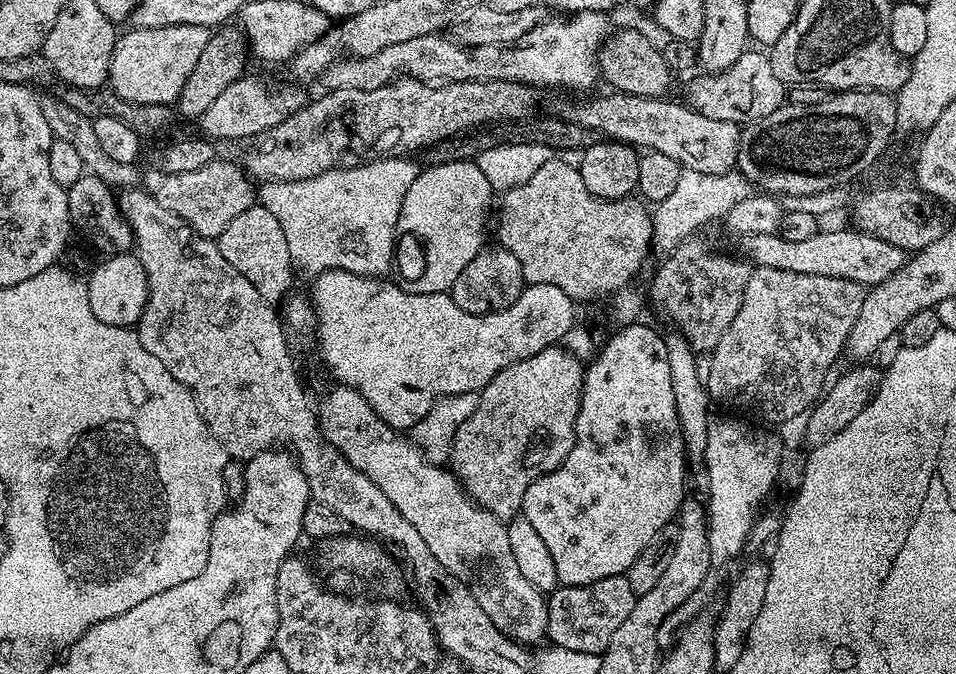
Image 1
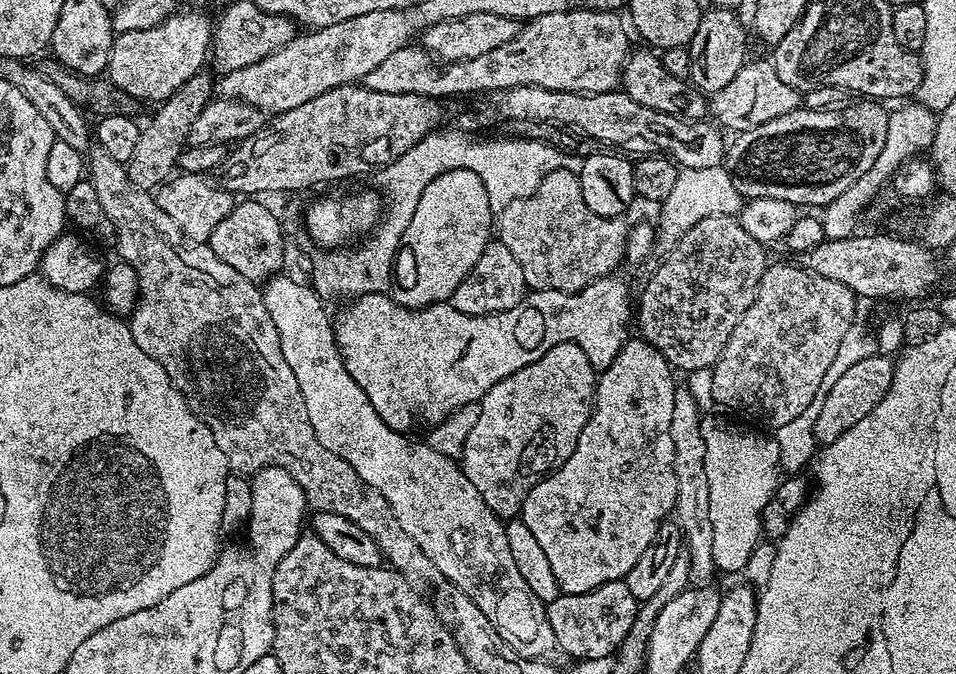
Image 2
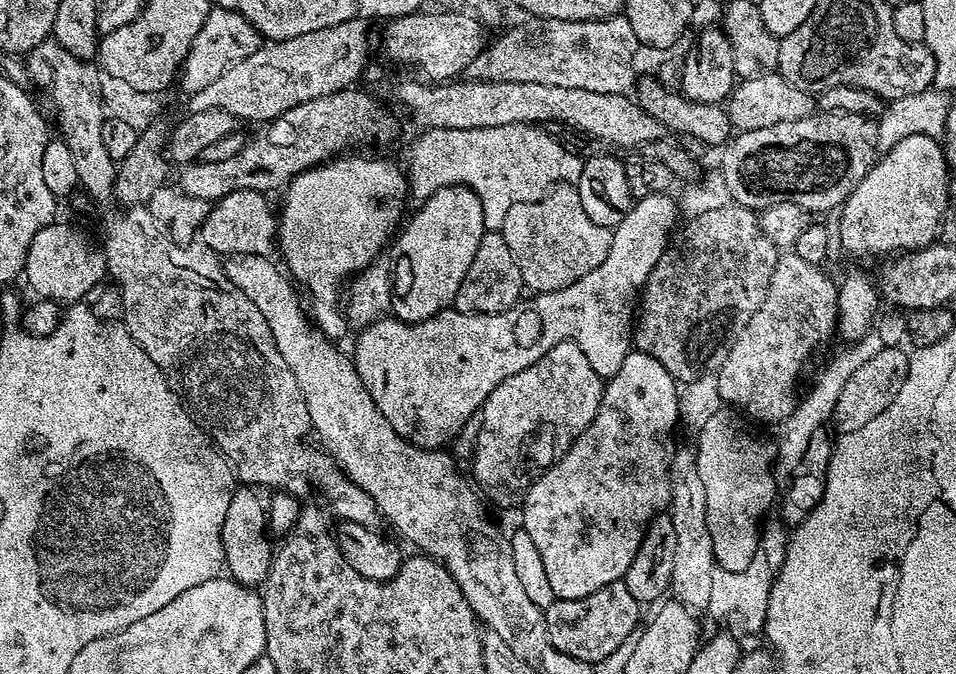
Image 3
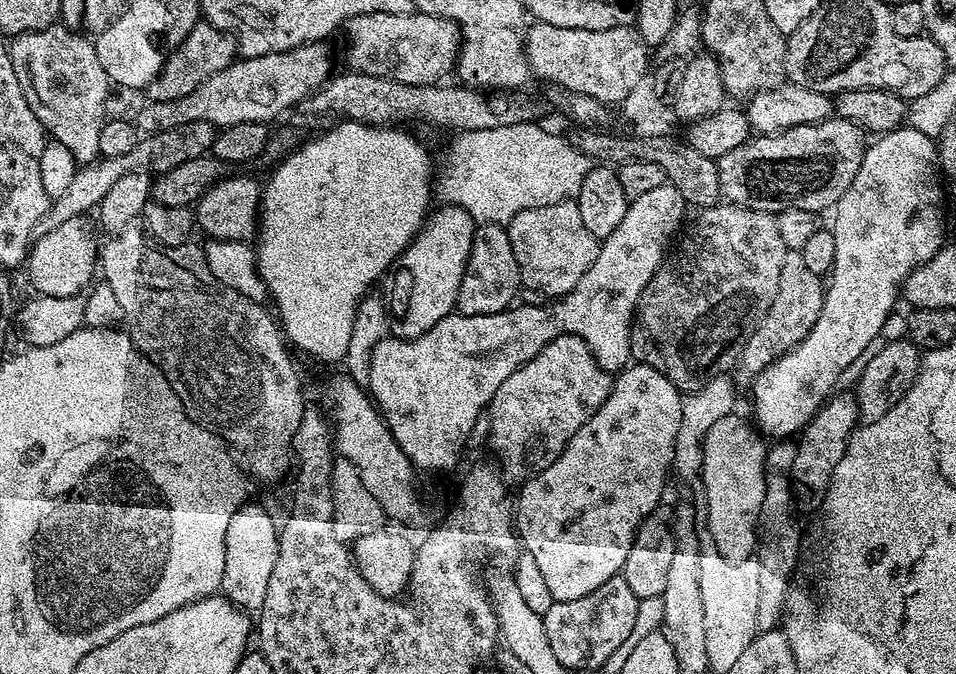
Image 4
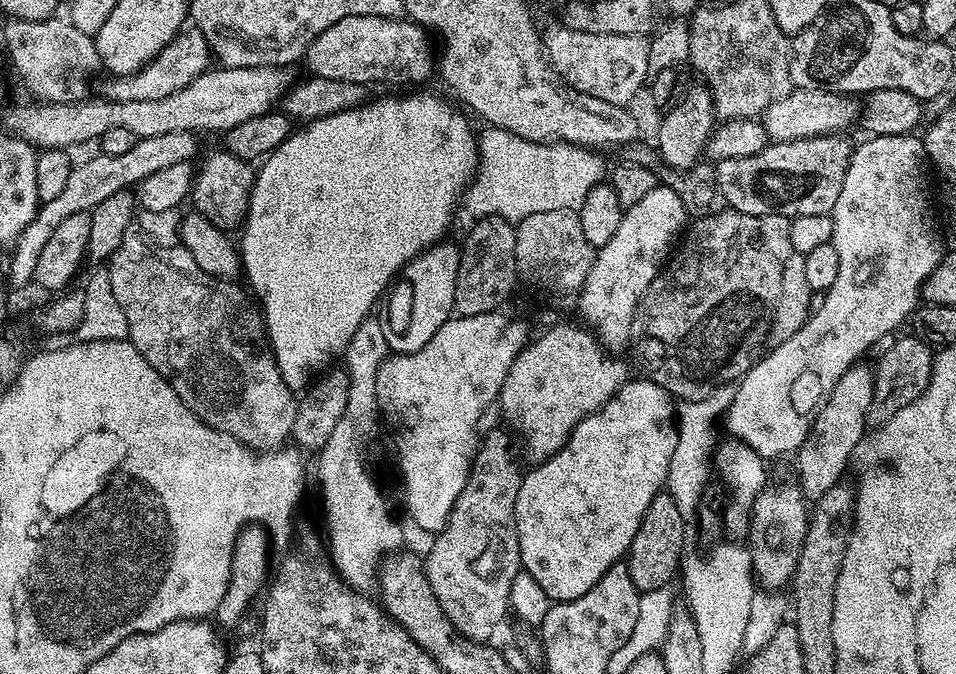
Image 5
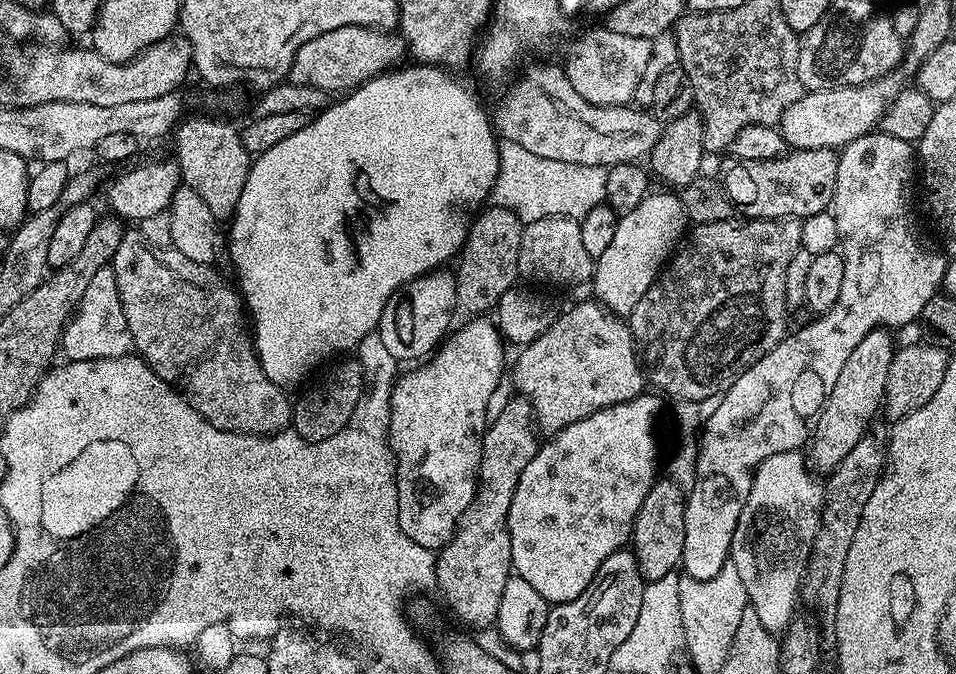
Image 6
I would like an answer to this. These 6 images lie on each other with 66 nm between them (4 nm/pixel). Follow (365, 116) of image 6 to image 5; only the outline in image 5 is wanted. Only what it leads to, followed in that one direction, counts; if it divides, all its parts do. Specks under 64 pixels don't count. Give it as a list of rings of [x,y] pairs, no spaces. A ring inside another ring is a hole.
[[[408,91],[412,92],[406,93],[405,96],[369,99],[359,108],[342,110],[338,114],[330,114],[326,118],[318,118],[297,127],[292,135],[286,138],[286,142],[282,142],[282,146],[264,157],[256,172],[248,217],[243,222],[242,231],[239,233],[241,236],[238,236],[240,263],[243,275],[248,275],[247,287],[258,301],[258,307],[264,317],[264,331],[272,356],[276,359],[286,386],[293,390],[307,388],[317,374],[323,373],[329,365],[339,361],[350,346],[350,338],[354,338],[354,330],[358,330],[358,326],[362,326],[362,322],[369,319],[371,312],[368,311],[375,306],[380,295],[381,299],[389,291],[400,269],[406,267],[424,249],[441,243],[447,237],[444,235],[452,224],[452,211],[458,208],[465,190],[476,175],[478,140],[474,132],[472,136],[472,128],[468,125],[467,118],[462,113],[455,112],[442,97],[435,96],[432,92]]]

